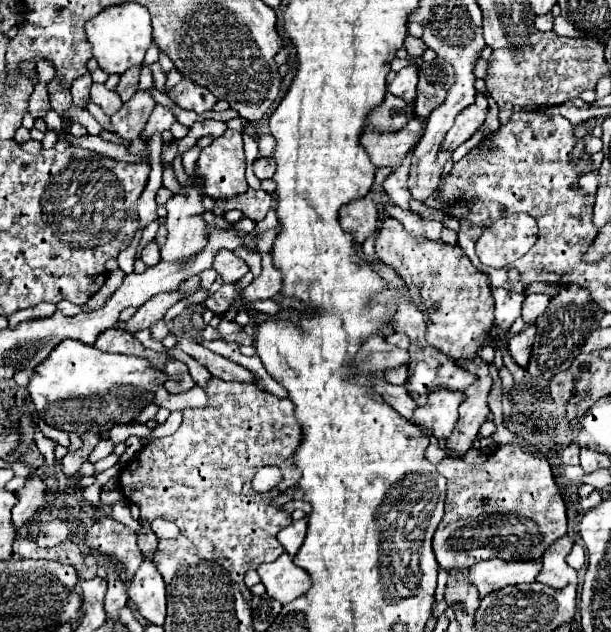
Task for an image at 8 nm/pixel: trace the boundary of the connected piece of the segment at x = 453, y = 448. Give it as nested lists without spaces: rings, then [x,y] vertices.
[[[475,357],[475,361],[467,361],[463,365],[463,371],[475,373],[475,385],[469,385],[465,395],[467,399],[459,407],[459,421],[447,439],[447,451],[451,451],[447,457],[463,457],[471,447],[473,441],[479,433],[479,427],[487,421],[489,417],[489,407],[487,407],[487,395],[493,385],[493,379],[489,375],[489,363],[483,361],[481,357]]]

